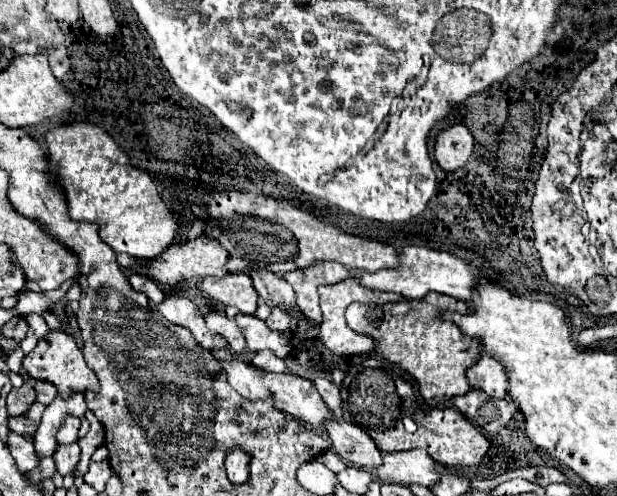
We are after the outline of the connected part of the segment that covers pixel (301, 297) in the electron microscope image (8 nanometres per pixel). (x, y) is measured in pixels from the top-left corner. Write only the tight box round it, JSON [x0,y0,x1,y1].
[283,262,349,324]

